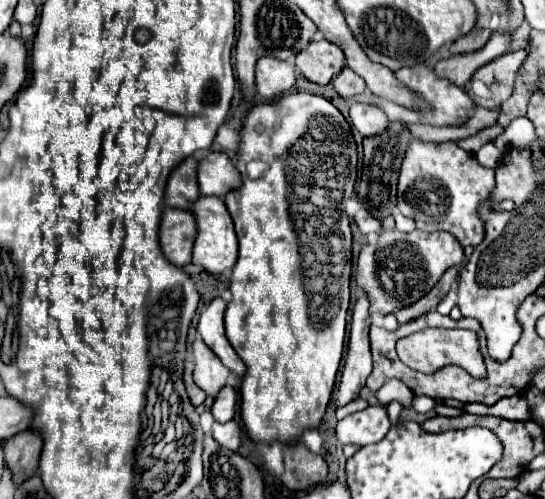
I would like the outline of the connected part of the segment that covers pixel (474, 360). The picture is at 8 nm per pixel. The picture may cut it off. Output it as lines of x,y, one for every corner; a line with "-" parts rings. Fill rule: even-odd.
426,328
420,330
412,336
406,336
398,342
396,346
398,356
414,370
418,372
436,372
448,364
466,368
468,374
472,374
474,378
486,378
486,364
484,364
484,356
480,352
480,344
478,344
478,334
472,330
444,330
444,328

